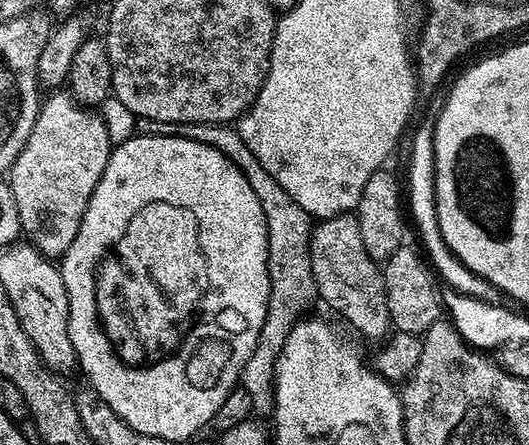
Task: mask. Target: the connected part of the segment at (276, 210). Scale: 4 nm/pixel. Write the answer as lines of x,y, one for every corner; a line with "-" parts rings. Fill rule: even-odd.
147,117
135,118
133,124
133,131
137,134
176,135
181,138
196,140
198,143
206,143
210,147
216,148
240,168
241,174
251,185
252,192
260,200
261,208
264,211
265,224
268,228
270,294
264,324
261,325
256,348
253,349
249,360
245,362
240,384
251,394
255,409
269,415
274,407
275,372
284,344
287,343
292,328
301,319
301,316
305,315
308,312
306,310
319,299
318,286
312,276
309,249
312,219
292,200
288,192
284,191
284,188
281,188
280,184
268,175
256,156
252,155
252,150
244,144
243,138
240,137
235,127
228,124
152,121

